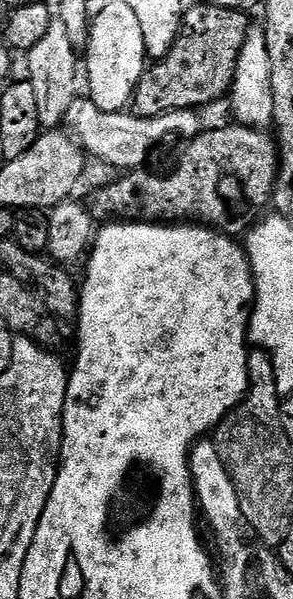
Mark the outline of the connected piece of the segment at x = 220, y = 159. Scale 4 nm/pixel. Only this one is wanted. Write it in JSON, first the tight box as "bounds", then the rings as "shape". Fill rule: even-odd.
{"bounds":[92,124,277,236],"shape":[[[229,124],[203,130],[187,140],[176,167],[166,175],[158,176],[146,167],[123,174],[122,179],[104,188],[99,197],[93,199],[92,217],[98,221],[144,218],[164,223],[196,220],[226,236],[243,236],[255,224],[261,207],[269,206],[273,200],[277,144],[259,128]],[[108,215],[112,217],[106,217]]]}

